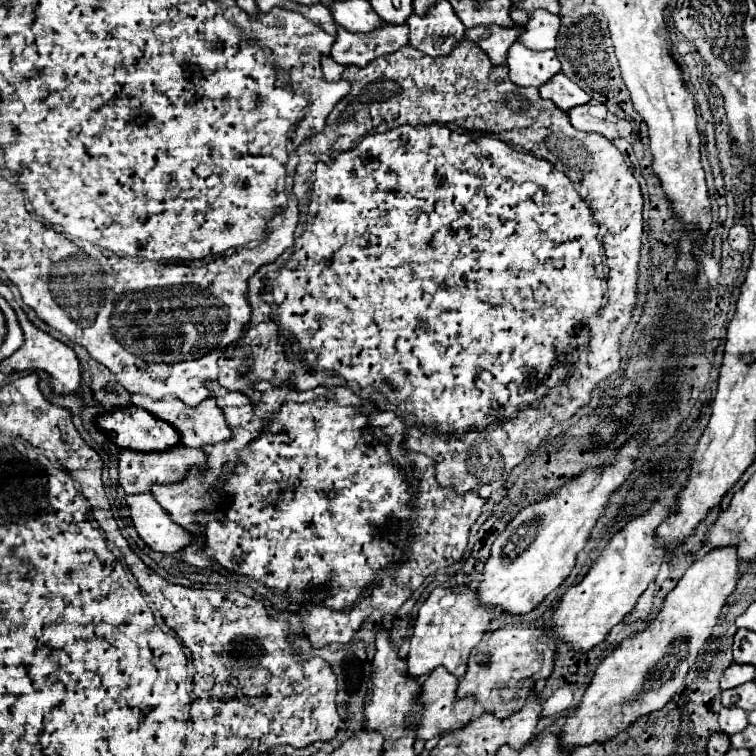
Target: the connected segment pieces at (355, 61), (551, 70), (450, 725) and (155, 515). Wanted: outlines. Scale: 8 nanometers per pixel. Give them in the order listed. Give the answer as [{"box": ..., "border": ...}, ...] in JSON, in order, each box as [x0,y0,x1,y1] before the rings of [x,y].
[{"box":[332,23,408,67],"border":[[[384,23],[384,29],[376,29],[376,33],[368,35],[348,33],[338,25],[332,59],[340,65],[366,67],[376,57],[390,55],[404,45],[408,45],[408,25]]]},{"box":[508,41,560,87],"border":[[[518,41],[508,49],[512,83],[520,87],[540,87],[560,71],[556,51],[532,51]]]},{"box":[416,667,476,741],"border":[[[444,667],[434,669],[426,677],[422,691],[420,691],[420,697],[418,697],[418,701],[424,707],[424,713],[422,713],[420,721],[416,723],[416,739],[430,741],[432,737],[440,737],[444,733],[450,733],[450,731],[456,731],[456,729],[462,729],[464,725],[468,725],[476,703],[472,703],[472,697],[456,699],[456,687],[458,687],[458,679],[452,677],[452,673],[446,673]]]},{"box":[126,491,192,555],"border":[[[150,491],[126,495],[126,505],[138,535],[150,549],[176,555],[192,541],[192,535],[172,523],[170,515],[164,513]]]}]

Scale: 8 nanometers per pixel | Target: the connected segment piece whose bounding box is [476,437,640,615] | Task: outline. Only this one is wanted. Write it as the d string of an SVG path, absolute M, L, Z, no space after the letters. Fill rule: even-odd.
M632 437L618 451L616 463L610 467L604 467L602 473L584 473L584 475L576 477L574 481L570 481L566 487L560 487L554 495L544 497L542 501L522 509L508 523L508 527L498 535L498 539L492 545L492 555L484 565L484 575L476 587L480 605L498 607L502 613L508 613L508 615L524 615L524 613L530 613L532 609L536 609L544 601L544 597L548 593L552 593L570 575L570 571L576 563L578 551L588 541L590 529L596 525L598 517L604 513L608 497L628 479L630 471L634 469L634 459L638 457L638 453L640 453L640 441L636 437Z

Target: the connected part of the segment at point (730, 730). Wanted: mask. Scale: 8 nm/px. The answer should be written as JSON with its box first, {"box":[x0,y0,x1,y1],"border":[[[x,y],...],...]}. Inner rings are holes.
{"box":[718,709,748,735],"border":[[[722,709],[718,723],[720,723],[720,731],[726,735],[734,735],[740,733],[746,725],[748,725],[748,713],[744,709]]]}

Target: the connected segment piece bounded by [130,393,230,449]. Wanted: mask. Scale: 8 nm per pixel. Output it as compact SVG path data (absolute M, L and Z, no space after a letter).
M132 395L130 397L132 405L136 407L142 407L146 411L150 411L154 417L170 423L178 433L180 433L180 443L186 445L186 447L204 447L204 445L214 445L214 443L222 443L222 441L228 441L230 439L230 429L224 421L224 413L218 409L216 401L212 397L204 399L202 403L198 403L196 407L188 407L188 405L182 405L180 399L176 397L162 397L162 399L152 399L152 397L144 397L144 395Z

